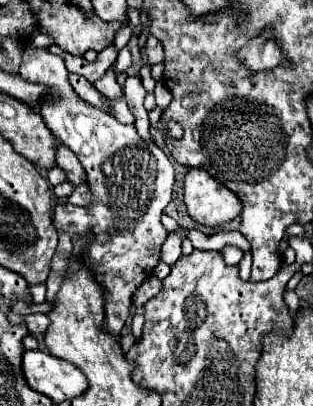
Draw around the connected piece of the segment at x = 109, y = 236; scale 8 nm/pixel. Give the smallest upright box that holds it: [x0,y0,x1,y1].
[20,47,172,337]

